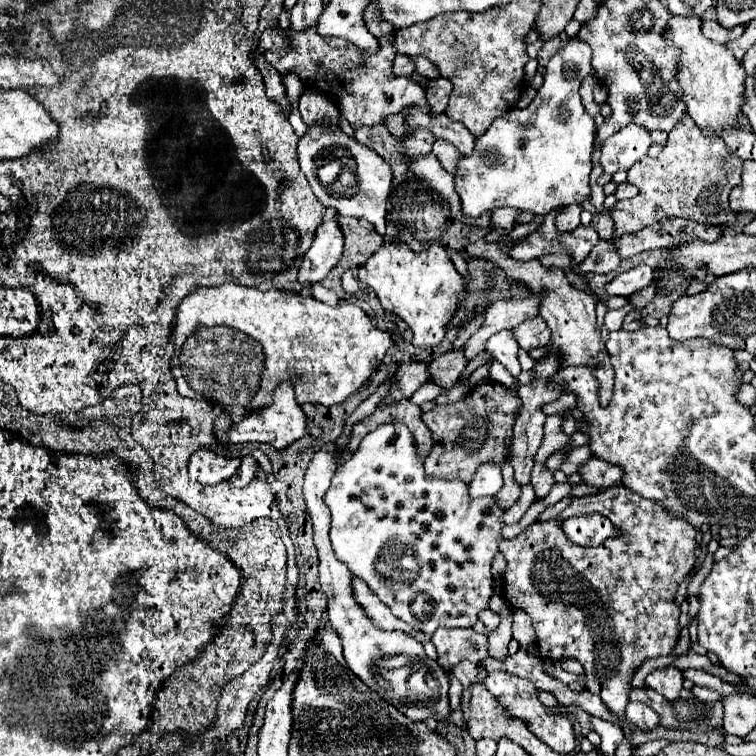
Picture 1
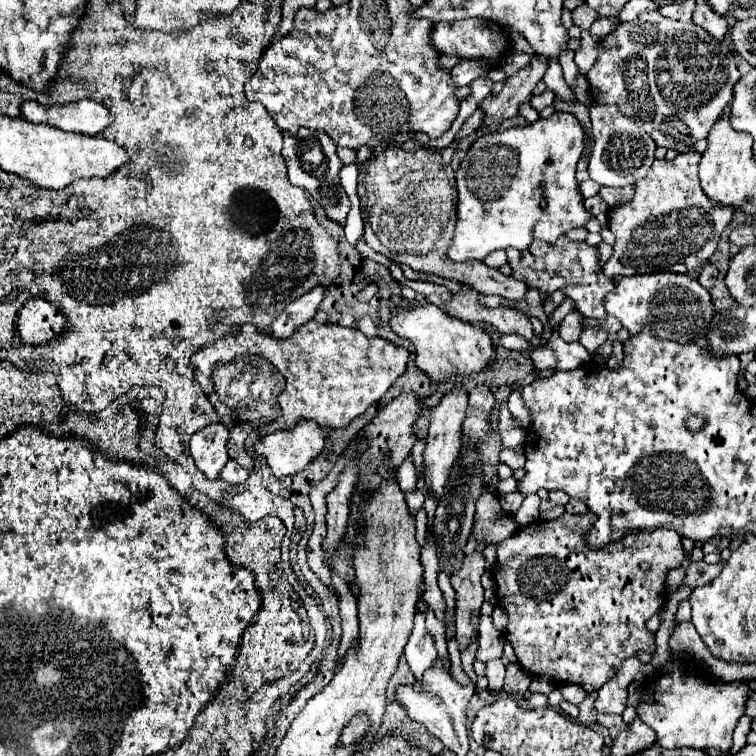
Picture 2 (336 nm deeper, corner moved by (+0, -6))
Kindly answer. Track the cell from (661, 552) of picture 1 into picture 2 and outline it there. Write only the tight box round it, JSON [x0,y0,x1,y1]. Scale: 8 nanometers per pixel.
[493,513,685,689]

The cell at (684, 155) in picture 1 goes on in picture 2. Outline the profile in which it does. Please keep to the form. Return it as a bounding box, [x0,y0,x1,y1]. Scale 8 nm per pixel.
[605,149,733,275]

